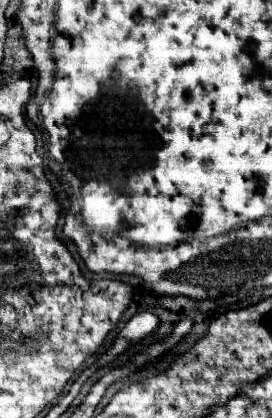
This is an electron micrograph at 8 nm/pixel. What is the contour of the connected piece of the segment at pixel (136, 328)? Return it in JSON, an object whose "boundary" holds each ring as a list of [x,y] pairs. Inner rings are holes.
{"boundary":[[[142,310],[142,312],[136,312],[126,322],[126,326],[118,332],[118,338],[124,338],[128,342],[136,342],[136,340],[142,340],[144,336],[148,336],[150,332],[154,332],[156,326],[158,326],[158,318],[152,312]]]}

